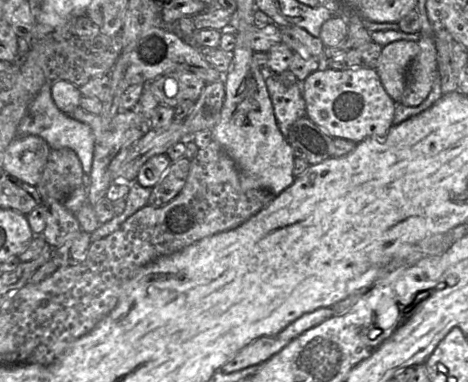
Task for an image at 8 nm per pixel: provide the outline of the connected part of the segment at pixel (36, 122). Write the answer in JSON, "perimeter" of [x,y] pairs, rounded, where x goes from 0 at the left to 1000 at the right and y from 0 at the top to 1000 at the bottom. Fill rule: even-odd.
{"perimeter":[[[98,215],[64,270],[58,296],[36,335],[36,356],[83,356],[103,374],[109,393],[154,390],[165,403],[179,453],[190,458],[201,406],[203,361],[199,346],[188,327],[152,309],[124,285],[111,257],[109,220],[111,215]]]}

